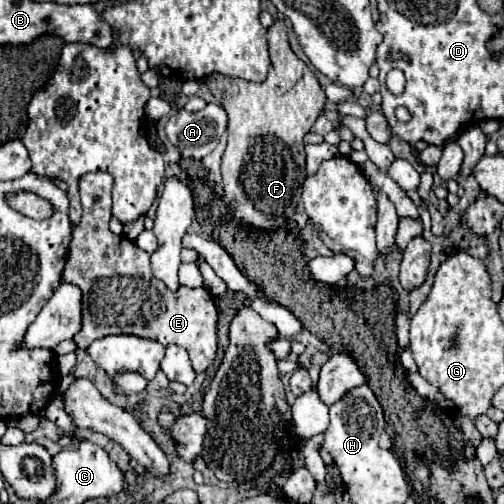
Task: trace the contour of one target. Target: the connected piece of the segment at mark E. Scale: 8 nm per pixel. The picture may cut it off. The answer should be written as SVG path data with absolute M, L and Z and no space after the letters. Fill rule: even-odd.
M94 172L80 178L80 196L82 196L84 212L82 212L80 224L74 226L72 230L72 240L68 246L68 256L62 272L62 282L74 284L82 290L82 328L74 336L74 342L80 350L86 350L94 340L102 336L128 334L128 336L138 336L146 340L156 340L164 346L176 344L186 348L194 372L202 374L214 362L216 344L218 344L218 336L216 336L218 310L216 310L216 304L212 302L212 294L206 288L192 290L186 286L180 286L178 292L172 292L170 288L166 288L166 284L162 284L162 280L158 280L152 274L150 254L146 254L132 242L128 244L124 236L118 236L108 228L108 222L112 216L110 190L112 190L112 176L106 172Z

